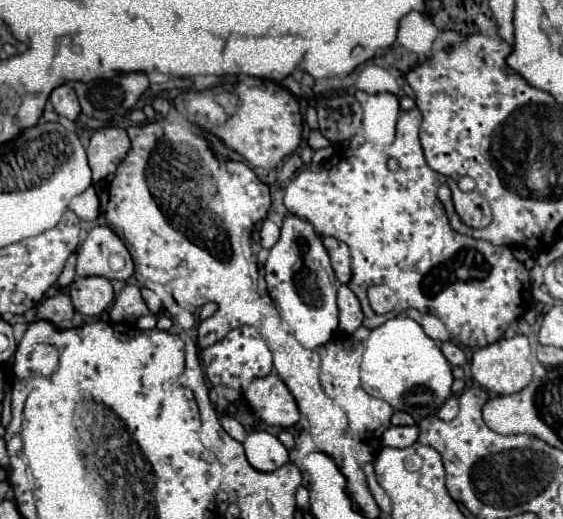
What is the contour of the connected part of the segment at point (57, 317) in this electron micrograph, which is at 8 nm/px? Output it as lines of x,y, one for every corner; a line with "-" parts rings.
54,295
38,305
38,319
58,325
60,321
70,321
74,317
74,307
68,295

